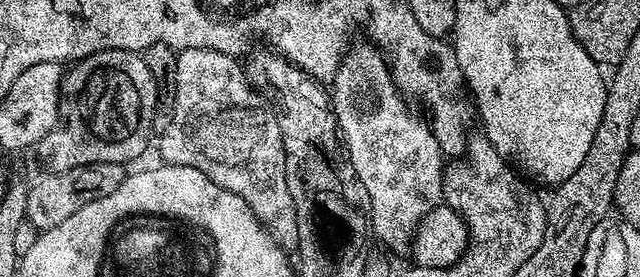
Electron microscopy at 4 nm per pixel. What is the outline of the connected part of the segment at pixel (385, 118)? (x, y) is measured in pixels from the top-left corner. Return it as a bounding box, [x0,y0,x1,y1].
[331,42,445,255]

